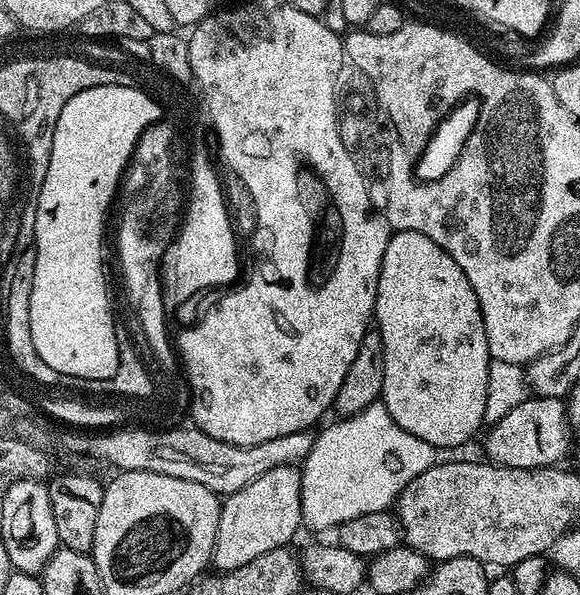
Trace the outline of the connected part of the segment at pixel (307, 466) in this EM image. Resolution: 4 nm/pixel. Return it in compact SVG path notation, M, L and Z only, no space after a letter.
M375 401L363 412L353 414L349 418L338 417L337 422L330 424L326 430L316 431L311 452L307 452L305 461L300 463L301 472L301 521L313 530L332 531L342 526L347 520L355 520L355 516L367 516L367 512L389 510L400 498L401 493L427 468L438 461L438 451L427 440L419 440L419 436L411 436L407 428L399 428L395 420L391 420L391 412L381 401Z

